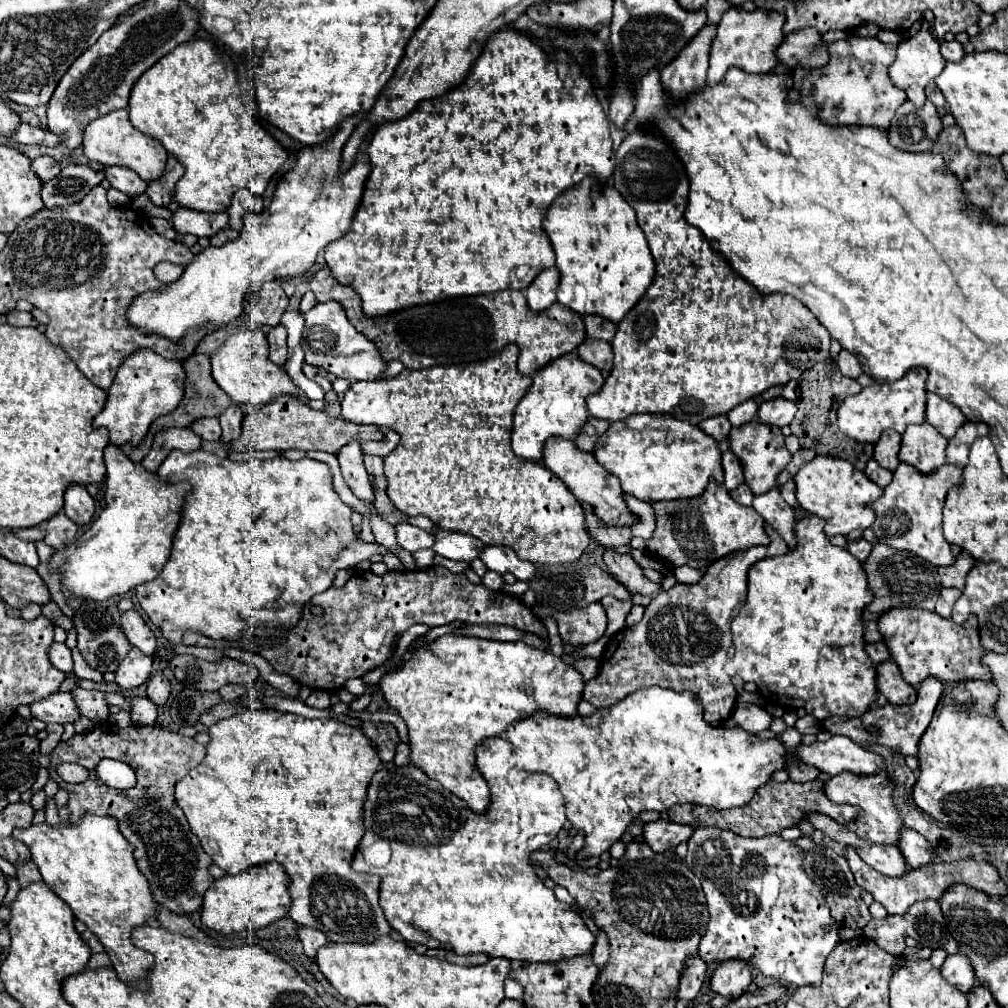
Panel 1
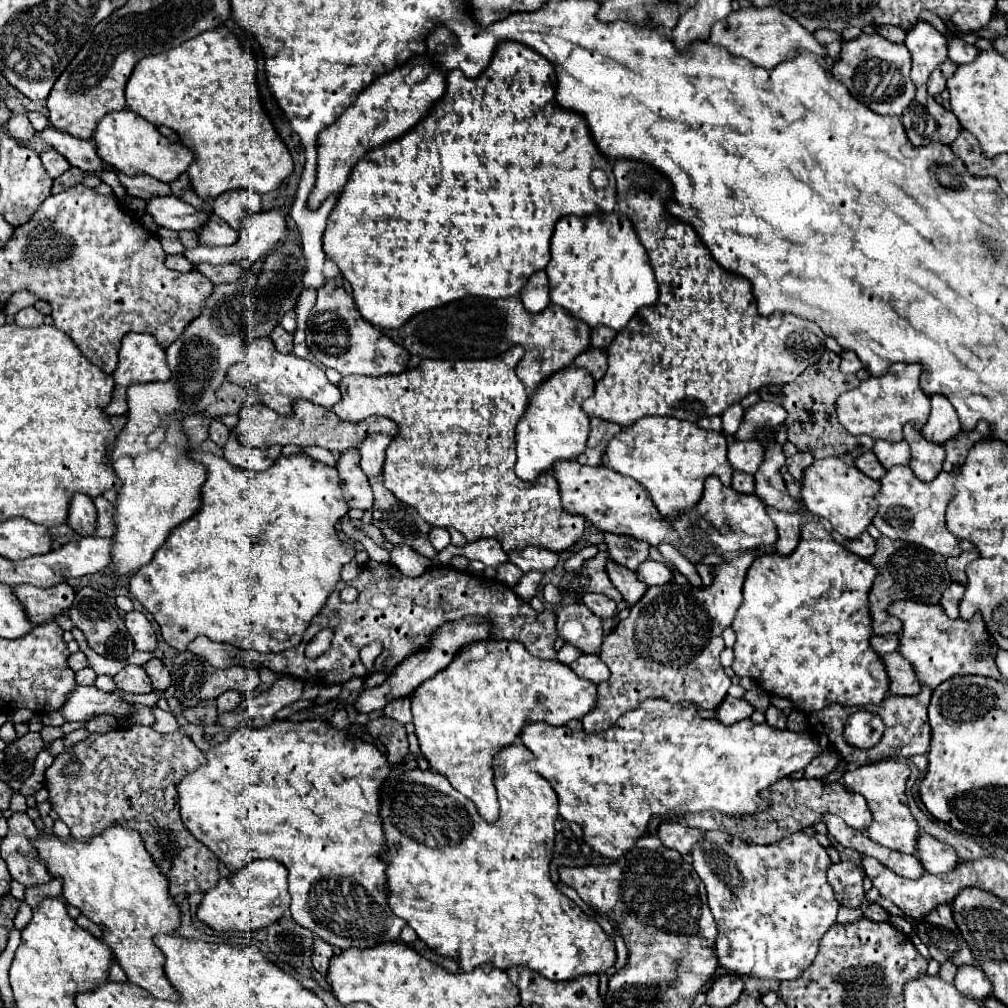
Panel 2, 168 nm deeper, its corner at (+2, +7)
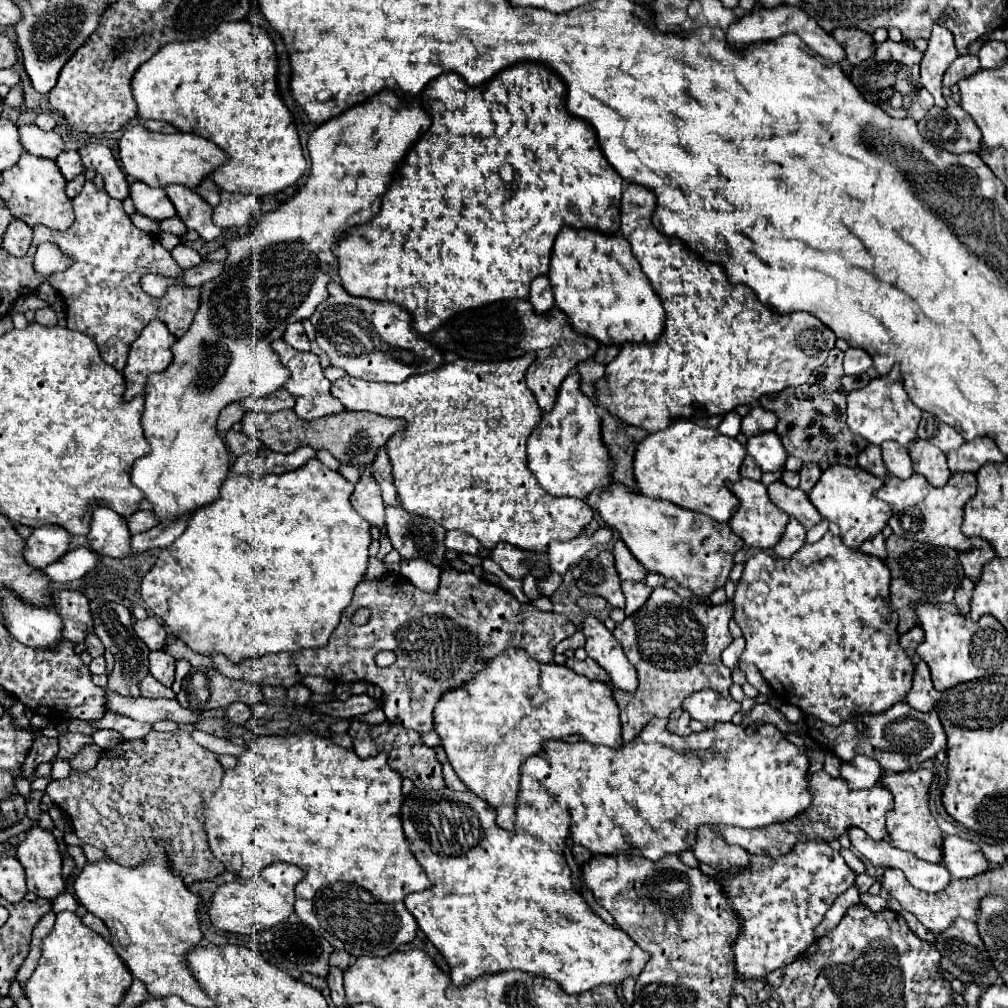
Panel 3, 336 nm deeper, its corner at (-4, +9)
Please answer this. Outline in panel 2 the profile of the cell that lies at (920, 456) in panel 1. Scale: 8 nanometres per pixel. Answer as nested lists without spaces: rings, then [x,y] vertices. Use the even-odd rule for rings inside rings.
[[[912,421],[904,429],[904,439],[912,449],[910,469],[920,481],[932,481],[942,471],[944,445],[934,445],[934,441],[926,441],[926,437],[922,437],[922,429],[916,427],[916,423]]]

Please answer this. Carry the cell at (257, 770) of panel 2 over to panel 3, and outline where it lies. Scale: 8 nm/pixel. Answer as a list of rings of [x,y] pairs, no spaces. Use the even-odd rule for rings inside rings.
[[[311,730],[287,734],[286,737],[258,737],[246,749],[246,753],[242,757],[238,757],[238,765],[224,773],[220,789],[206,803],[208,805],[208,809],[206,809],[206,815],[208,815],[206,831],[208,831],[210,849],[212,849],[214,857],[226,865],[226,869],[230,869],[231,872],[242,877],[242,879],[252,879],[252,877],[260,875],[260,871],[266,869],[266,865],[272,865],[276,861],[286,861],[286,863],[300,867],[306,873],[304,881],[300,881],[298,889],[296,889],[296,915],[300,917],[300,921],[306,923],[308,927],[312,927],[312,931],[320,931],[320,935],[324,935],[324,939],[328,939],[328,943],[338,951],[346,951],[346,953],[356,955],[356,957],[362,957],[362,955],[386,957],[386,955],[394,953],[400,945],[410,943],[416,937],[418,925],[416,925],[416,919],[406,911],[404,897],[412,891],[424,891],[424,889],[432,887],[424,869],[420,867],[420,863],[412,855],[412,849],[408,847],[408,839],[406,839],[402,823],[400,823],[402,781],[404,779],[394,769],[388,767],[388,755],[380,753],[380,755],[370,757],[370,759],[360,759],[352,749],[344,749],[344,747],[332,743],[326,737],[320,737]]]

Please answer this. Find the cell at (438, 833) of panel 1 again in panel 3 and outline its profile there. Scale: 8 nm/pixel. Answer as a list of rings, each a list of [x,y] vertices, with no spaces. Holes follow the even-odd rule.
[[[546,753],[533,755],[524,761],[514,831],[498,827],[494,823],[494,809],[470,791],[460,793],[444,789],[440,795],[424,793],[416,799],[418,793],[414,793],[406,797],[402,825],[406,827],[412,853],[424,867],[428,879],[434,881],[434,887],[410,893],[404,903],[418,921],[418,927],[444,955],[450,965],[450,979],[456,987],[464,987],[488,973],[520,969],[558,981],[562,991],[574,995],[590,991],[596,985],[622,985],[624,977],[638,979],[650,959],[630,935],[604,923],[574,889],[572,871],[566,865],[564,853],[568,835],[572,839],[572,819],[566,811],[566,803],[552,793],[550,771]]]

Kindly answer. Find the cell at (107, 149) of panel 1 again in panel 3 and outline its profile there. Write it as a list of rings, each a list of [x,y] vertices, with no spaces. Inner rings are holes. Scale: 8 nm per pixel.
[[[134,125],[128,131],[124,131],[118,147],[122,169],[150,187],[166,187],[172,183],[180,183],[184,187],[194,189],[196,183],[200,183],[200,179],[212,175],[214,169],[222,167],[228,161],[228,155],[204,137],[196,137],[192,133],[160,135],[146,131],[142,125]]]

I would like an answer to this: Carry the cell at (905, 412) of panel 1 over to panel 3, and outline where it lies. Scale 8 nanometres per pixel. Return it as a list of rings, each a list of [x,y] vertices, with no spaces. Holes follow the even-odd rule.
[[[878,377],[878,379],[872,379],[866,387],[862,389],[856,389],[848,395],[848,427],[854,435],[860,435],[864,439],[868,439],[870,443],[874,445],[880,445],[884,441],[896,441],[900,445],[910,445],[914,439],[916,439],[916,429],[918,429],[918,423],[920,423],[920,415],[922,411],[908,399],[904,387],[900,381],[892,381],[890,377]]]

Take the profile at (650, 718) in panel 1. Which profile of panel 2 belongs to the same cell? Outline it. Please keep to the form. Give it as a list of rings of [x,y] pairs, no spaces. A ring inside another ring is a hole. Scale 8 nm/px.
[[[662,697],[660,699],[644,701],[638,709],[632,709],[630,713],[624,713],[616,721],[616,725],[612,725],[612,729],[608,729],[604,733],[604,737],[602,735],[588,735],[586,731],[580,731],[580,735],[572,735],[572,731],[568,727],[542,725],[542,721],[540,721],[540,723],[534,723],[534,725],[526,725],[526,729],[522,729],[522,733],[520,733],[520,741],[534,755],[534,757],[530,757],[530,765],[544,779],[548,779],[550,785],[554,787],[554,791],[558,793],[558,799],[560,799],[560,815],[566,821],[580,823],[584,827],[584,841],[594,851],[598,851],[600,855],[610,857],[610,859],[618,859],[622,853],[626,853],[634,845],[634,841],[638,837],[644,835],[644,831],[648,827],[648,819],[652,815],[678,817],[678,815],[684,815],[684,813],[690,813],[690,811],[706,811],[706,809],[718,809],[720,813],[732,815],[732,817],[758,813],[758,811],[762,811],[766,807],[766,801],[762,797],[758,797],[758,791],[770,787],[774,781],[778,781],[782,777],[788,777],[794,771],[802,771],[810,761],[814,761],[814,757],[820,757],[824,753],[824,747],[818,741],[814,741],[810,735],[806,735],[806,733],[794,733],[794,731],[788,731],[788,729],[782,729],[780,731],[780,729],[774,729],[770,725],[758,725],[752,719],[744,719],[744,721],[738,721],[734,725],[722,725],[718,719],[702,719],[700,713],[698,713],[698,709],[694,705],[684,707],[680,703],[670,703],[670,701],[662,699]]]

